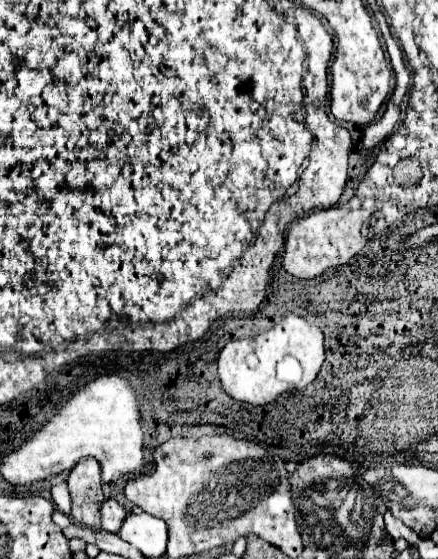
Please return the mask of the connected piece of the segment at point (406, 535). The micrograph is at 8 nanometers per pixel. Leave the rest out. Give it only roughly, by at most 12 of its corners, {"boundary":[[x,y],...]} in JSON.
{"boundary":[[390,510],[384,514],[388,536],[414,542],[414,534]]}

